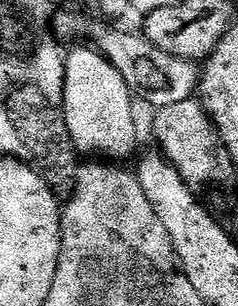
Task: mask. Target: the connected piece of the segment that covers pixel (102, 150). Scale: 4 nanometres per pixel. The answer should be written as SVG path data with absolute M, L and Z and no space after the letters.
M79 47L65 60L62 76L61 110L78 154L99 155L101 159L120 161L132 155L137 145L137 127L133 113L133 94L119 71L94 48Z

